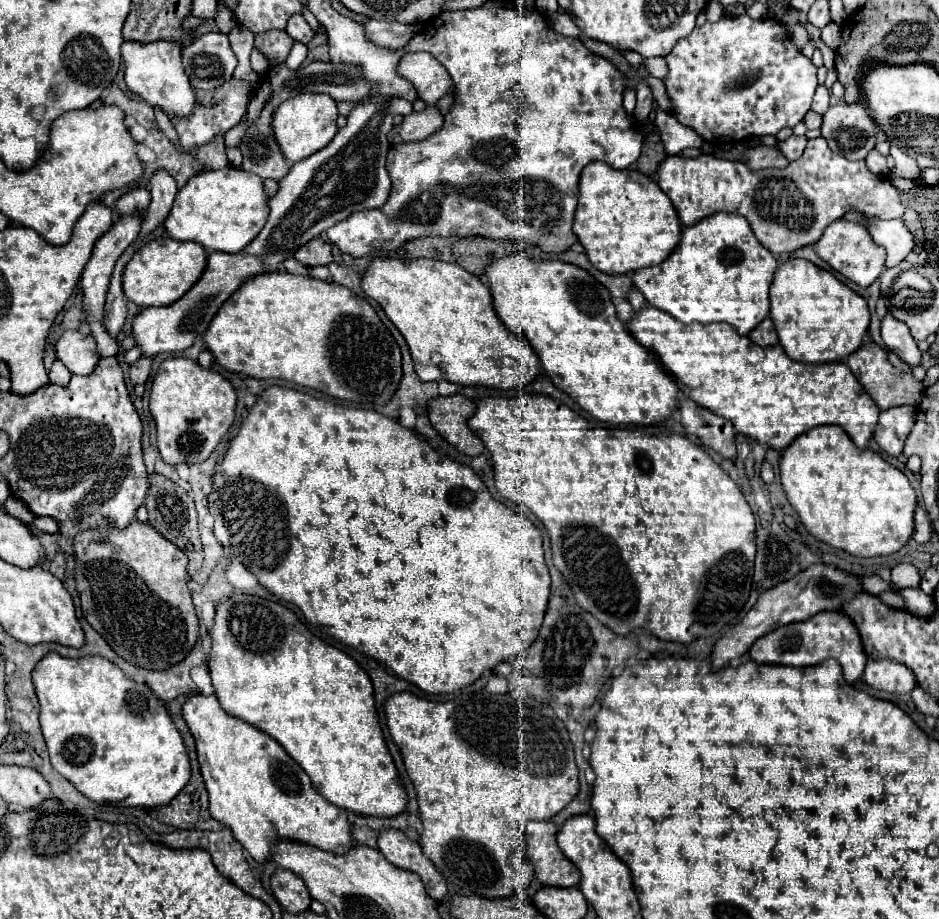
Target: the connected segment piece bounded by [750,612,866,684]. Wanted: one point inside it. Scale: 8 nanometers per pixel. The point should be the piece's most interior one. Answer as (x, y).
(829, 634)

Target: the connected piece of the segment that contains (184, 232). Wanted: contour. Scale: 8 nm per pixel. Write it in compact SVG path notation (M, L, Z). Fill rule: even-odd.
M236 166L204 170L178 190L174 206L164 220L164 230L172 240L190 240L210 252L240 252L264 228L268 216L266 200L262 180L256 174L248 174Z

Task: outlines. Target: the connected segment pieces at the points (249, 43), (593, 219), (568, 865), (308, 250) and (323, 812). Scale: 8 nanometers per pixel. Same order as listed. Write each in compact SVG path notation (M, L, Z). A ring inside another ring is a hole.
M238 24L238 26L234 26L234 30L228 36L230 36L232 52L238 58L238 66L234 70L234 76L236 78L244 78L250 84L256 84L258 78L256 78L254 70L250 68L250 52L254 48L254 34L246 26L240 26Z
M590 162L578 182L578 206L574 214L572 232L578 242L584 246L584 252L594 268L604 274L626 274L640 268L656 266L668 258L680 240L680 220L670 198L660 190L660 186L638 170L614 170L604 162Z
M528 822L526 830L526 860L534 868L534 876L546 886L576 886L580 880L578 868L562 856L556 846L556 826L546 822Z
M316 238L316 240L310 240L308 244L300 246L296 250L294 258L298 262L302 262L304 266L326 266L332 262L332 248L328 242Z
M192 694L182 704L182 718L190 728L190 734L196 742L196 754L200 764L200 774L208 792L208 810L210 816L226 826L230 826L234 838L250 852L250 856L258 862L272 859L271 844L286 838L300 840L304 844L312 844L322 850L332 850L342 854L354 840L350 838L350 822L342 808L330 804L324 796L314 792L308 774L286 754L286 750L268 734L258 730L256 726L230 716L216 700L214 694Z

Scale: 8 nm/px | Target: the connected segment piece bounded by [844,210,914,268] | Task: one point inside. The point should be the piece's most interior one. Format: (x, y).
(892, 235)

